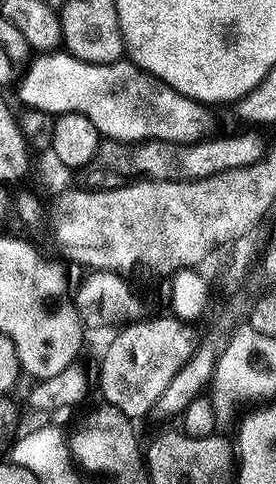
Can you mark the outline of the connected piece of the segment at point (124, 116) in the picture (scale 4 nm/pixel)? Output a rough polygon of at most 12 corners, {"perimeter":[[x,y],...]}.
{"perimeter":[[40,53],[25,108],[82,113],[104,139],[188,143],[205,104],[131,61]]}

